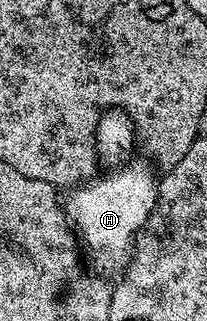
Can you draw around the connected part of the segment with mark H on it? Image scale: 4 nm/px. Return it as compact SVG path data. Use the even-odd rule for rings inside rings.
M124 165L121 169L116 169L113 173L97 176L79 187L73 188L72 193L66 197L66 212L75 232L79 238L88 243L89 247L110 260L116 261L127 258L134 244L134 236L143 228L147 217L152 213L153 206L156 205L156 190L158 188L157 178L151 177L140 165Z

